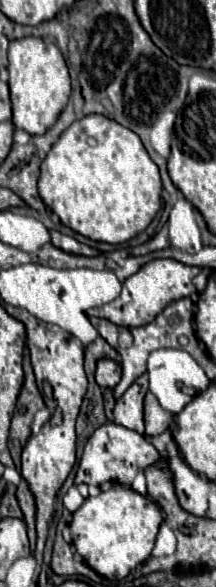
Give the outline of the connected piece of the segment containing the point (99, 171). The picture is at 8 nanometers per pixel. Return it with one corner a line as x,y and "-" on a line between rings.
100,114
84,116
62,132
40,166
38,190
64,226
108,244
122,244
146,230
162,206
160,172
140,138

